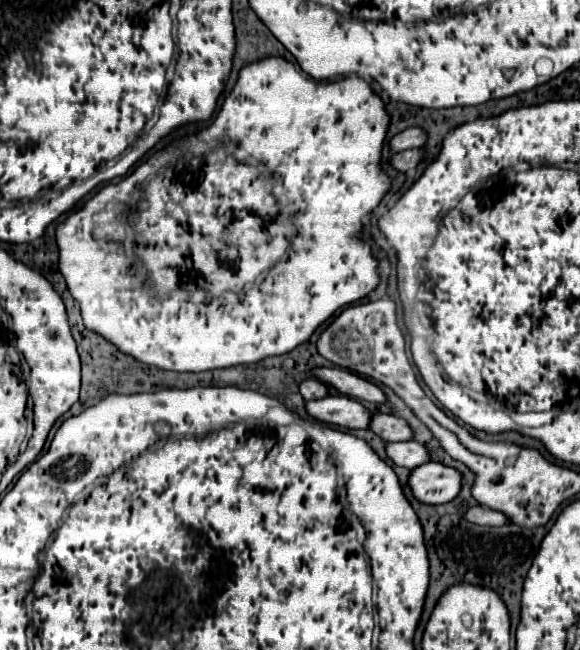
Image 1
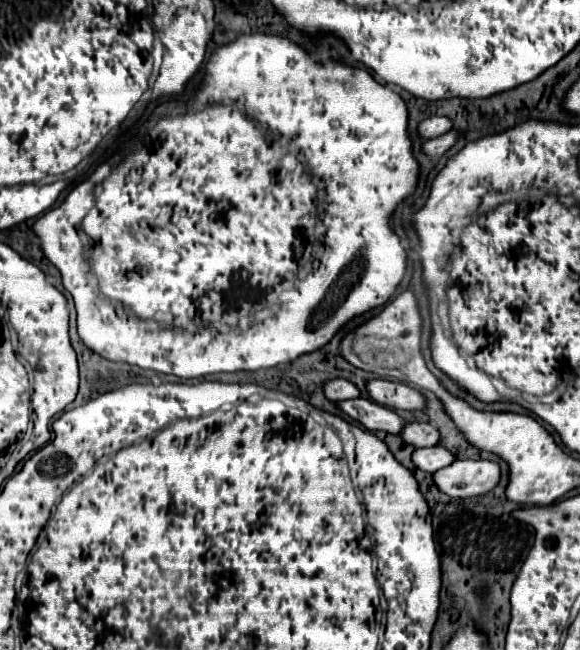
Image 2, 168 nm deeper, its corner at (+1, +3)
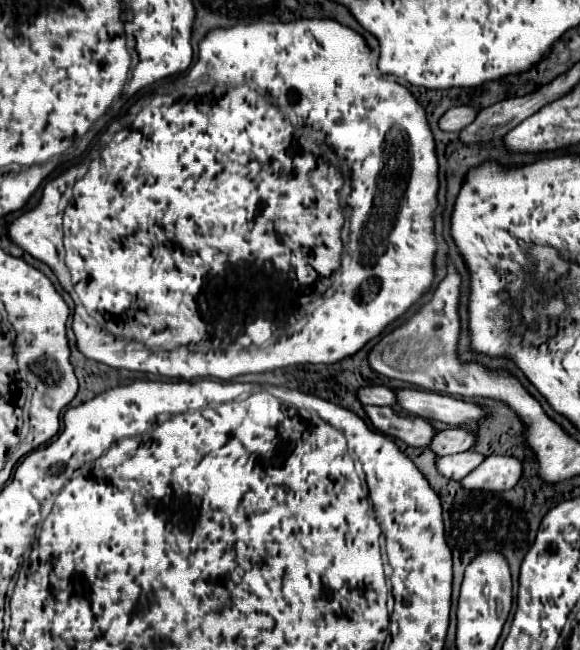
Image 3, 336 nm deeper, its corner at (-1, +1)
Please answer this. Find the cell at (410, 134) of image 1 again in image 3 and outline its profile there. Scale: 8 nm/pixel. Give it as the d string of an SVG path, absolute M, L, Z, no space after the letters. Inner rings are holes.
M461 105L461 107L453 107L449 109L443 117L441 117L441 129L443 131L461 131L463 127L471 125L477 117L477 109L469 107L469 105Z

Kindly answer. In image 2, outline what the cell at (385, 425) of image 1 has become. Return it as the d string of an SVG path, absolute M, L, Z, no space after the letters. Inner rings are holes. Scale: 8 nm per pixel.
M405 423L405 429L401 429L399 437L403 437L403 441L409 441L409 445L415 447L439 445L439 433L431 423Z

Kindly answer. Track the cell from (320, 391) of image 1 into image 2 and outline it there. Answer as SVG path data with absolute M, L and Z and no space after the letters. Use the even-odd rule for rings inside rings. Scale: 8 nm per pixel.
M329 379L323 383L323 395L329 401L345 401L359 395L359 389L345 379Z

